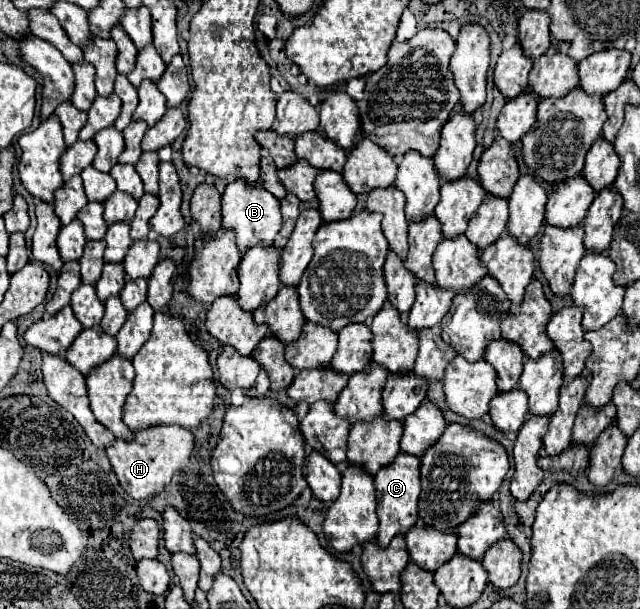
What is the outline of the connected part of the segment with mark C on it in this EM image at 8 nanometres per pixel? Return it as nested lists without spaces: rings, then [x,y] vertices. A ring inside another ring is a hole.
[[[398,453],[396,459],[386,465],[384,469],[380,469],[380,473],[376,473],[374,477],[374,485],[376,485],[376,513],[380,519],[380,527],[378,527],[378,545],[386,547],[396,535],[404,535],[412,525],[416,525],[416,501],[420,495],[420,459],[406,455],[406,453]]]

